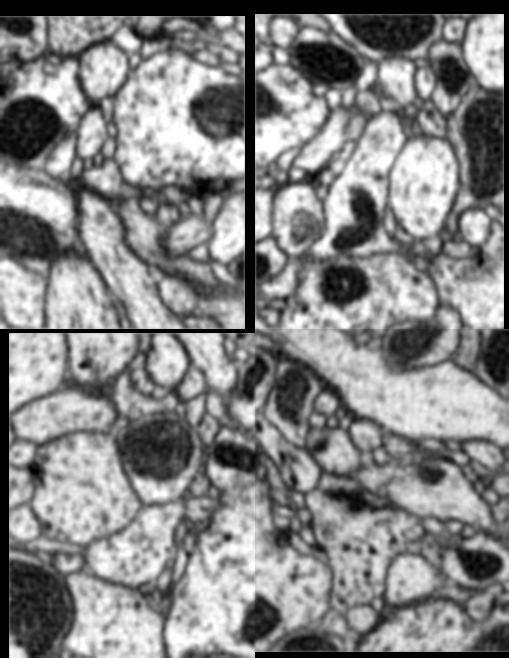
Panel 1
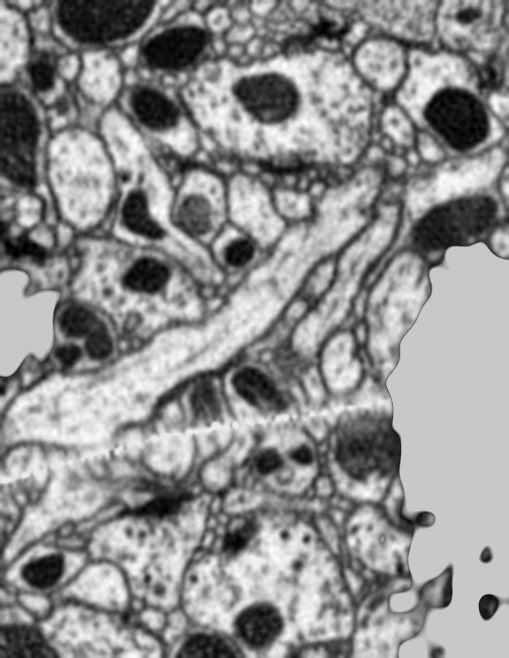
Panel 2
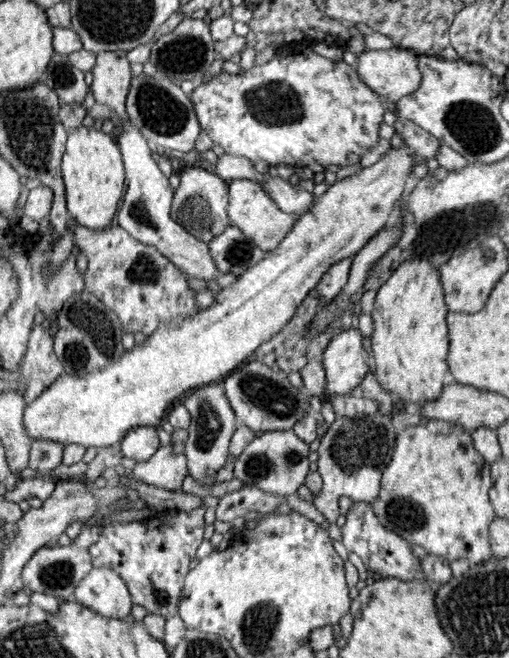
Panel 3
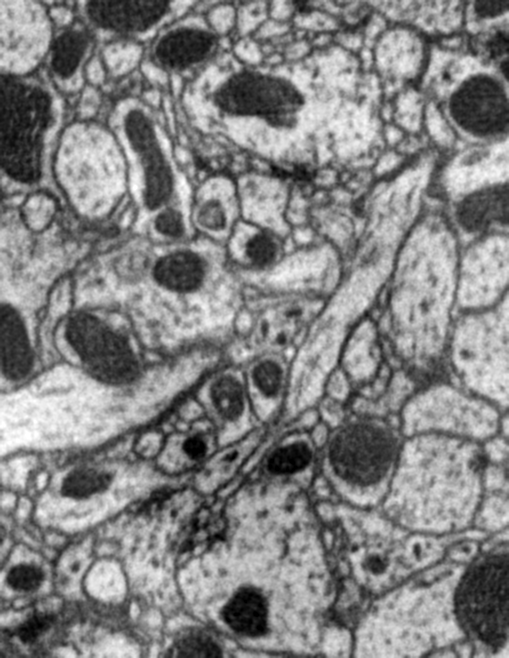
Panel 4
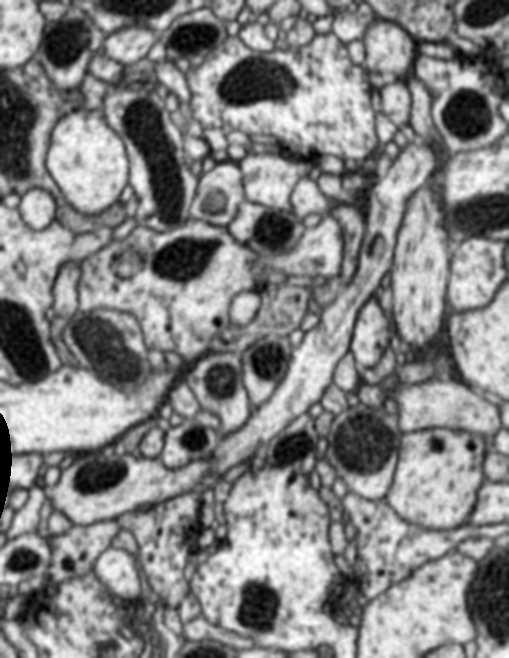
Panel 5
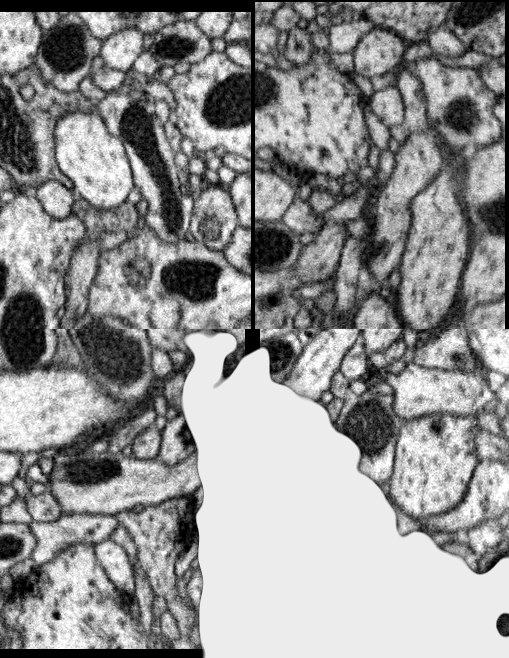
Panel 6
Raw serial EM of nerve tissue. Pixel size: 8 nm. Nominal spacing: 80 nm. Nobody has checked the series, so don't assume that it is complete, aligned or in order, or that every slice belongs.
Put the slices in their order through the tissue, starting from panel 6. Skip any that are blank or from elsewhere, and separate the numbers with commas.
6, 5, 4, 1, 2, 3

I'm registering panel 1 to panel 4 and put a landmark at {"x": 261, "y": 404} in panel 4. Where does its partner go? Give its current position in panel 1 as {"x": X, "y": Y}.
{"x": 257, "y": 392}

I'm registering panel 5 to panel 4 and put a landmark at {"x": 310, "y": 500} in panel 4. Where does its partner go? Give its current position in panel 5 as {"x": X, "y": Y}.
{"x": 310, "y": 492}

